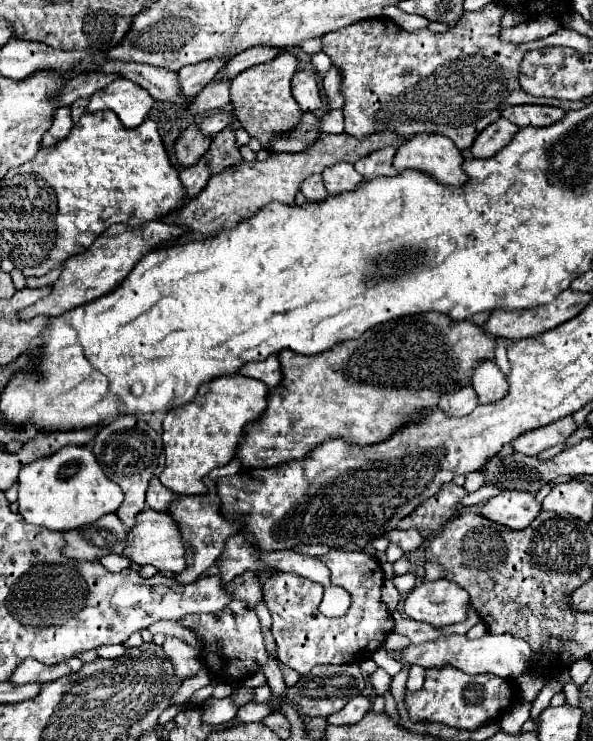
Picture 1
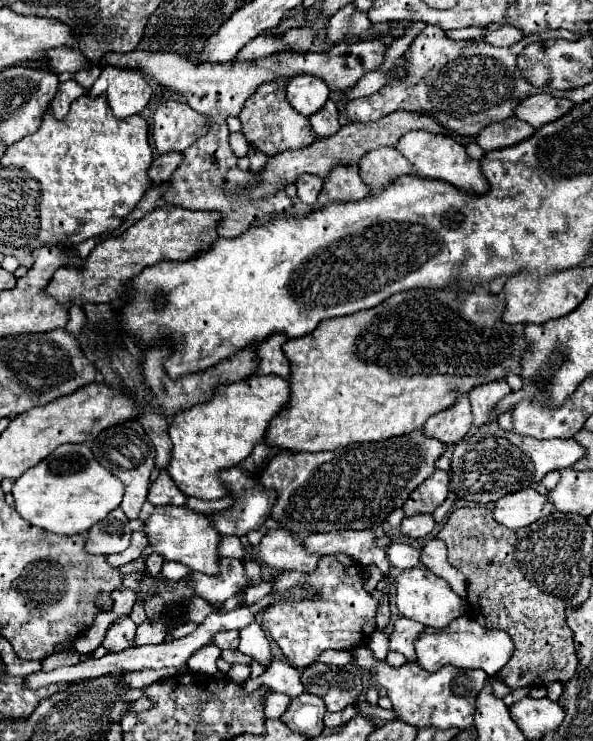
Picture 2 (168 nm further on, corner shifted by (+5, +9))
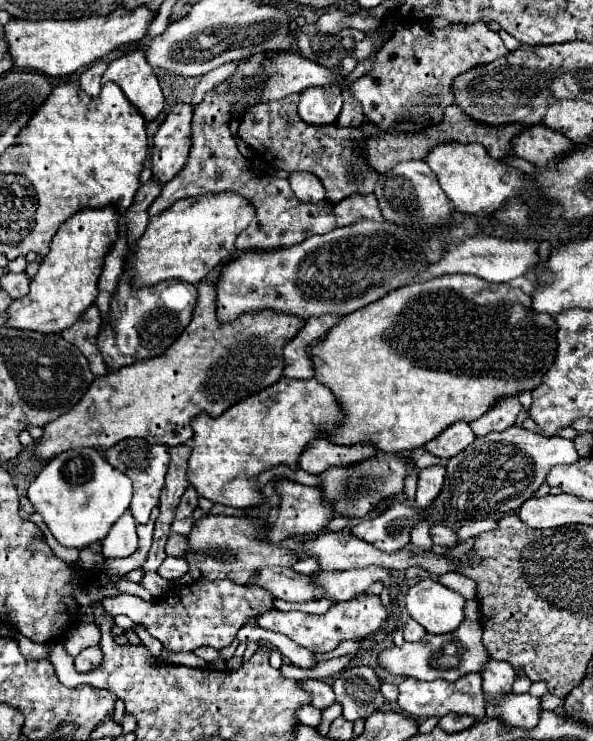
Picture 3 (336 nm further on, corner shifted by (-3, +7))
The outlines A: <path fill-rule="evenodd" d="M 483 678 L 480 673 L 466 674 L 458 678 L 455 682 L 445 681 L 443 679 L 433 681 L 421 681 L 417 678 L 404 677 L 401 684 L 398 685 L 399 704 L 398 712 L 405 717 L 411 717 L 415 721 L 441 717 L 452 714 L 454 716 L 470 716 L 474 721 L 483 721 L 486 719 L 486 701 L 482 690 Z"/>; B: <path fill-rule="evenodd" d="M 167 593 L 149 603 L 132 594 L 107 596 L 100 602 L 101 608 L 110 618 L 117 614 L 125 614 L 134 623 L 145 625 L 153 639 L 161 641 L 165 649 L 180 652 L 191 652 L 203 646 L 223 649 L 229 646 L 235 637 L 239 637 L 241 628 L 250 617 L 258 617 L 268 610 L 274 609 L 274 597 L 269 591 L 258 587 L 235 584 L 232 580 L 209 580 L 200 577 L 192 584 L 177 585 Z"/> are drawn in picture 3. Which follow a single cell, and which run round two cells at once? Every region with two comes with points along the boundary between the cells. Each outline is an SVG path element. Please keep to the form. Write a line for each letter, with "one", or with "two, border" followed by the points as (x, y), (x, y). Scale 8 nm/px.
A: one
B: one

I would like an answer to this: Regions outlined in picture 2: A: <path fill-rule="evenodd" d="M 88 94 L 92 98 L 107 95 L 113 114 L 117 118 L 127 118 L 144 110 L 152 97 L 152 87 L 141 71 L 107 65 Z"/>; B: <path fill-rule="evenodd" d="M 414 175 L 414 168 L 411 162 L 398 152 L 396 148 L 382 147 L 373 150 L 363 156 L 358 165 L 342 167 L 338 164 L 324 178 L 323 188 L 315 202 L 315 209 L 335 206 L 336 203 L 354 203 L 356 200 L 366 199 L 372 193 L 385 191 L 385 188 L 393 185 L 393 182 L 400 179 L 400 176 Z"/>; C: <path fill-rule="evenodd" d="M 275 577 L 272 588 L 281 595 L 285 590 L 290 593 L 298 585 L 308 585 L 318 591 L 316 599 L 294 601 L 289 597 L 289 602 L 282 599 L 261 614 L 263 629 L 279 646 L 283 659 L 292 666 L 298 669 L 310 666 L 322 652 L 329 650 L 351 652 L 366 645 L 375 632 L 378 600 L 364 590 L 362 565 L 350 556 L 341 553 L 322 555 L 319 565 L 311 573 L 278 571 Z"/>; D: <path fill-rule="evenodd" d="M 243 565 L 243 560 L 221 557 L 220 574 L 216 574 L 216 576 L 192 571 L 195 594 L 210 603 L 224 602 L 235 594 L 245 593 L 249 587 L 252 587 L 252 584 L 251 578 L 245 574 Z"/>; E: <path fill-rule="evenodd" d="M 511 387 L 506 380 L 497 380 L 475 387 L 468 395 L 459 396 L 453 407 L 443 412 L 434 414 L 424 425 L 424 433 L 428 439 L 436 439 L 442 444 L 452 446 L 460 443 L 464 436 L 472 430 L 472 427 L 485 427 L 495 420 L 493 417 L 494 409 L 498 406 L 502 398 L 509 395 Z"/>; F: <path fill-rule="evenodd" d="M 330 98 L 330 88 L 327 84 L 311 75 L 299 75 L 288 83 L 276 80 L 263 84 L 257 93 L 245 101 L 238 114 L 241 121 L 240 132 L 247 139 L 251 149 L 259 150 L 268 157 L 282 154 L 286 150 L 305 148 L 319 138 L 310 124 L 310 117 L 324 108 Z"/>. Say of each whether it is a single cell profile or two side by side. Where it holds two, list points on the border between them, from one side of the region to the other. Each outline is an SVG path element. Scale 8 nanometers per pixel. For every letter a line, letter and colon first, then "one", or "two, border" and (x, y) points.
A: one
B: two, border (358, 165), (358, 173), (371, 193)
C: one
D: one
E: two, border (468, 395), (471, 411), (472, 426)
F: two, border (286, 83), (285, 96), (288, 103), (298, 113), (309, 117)

